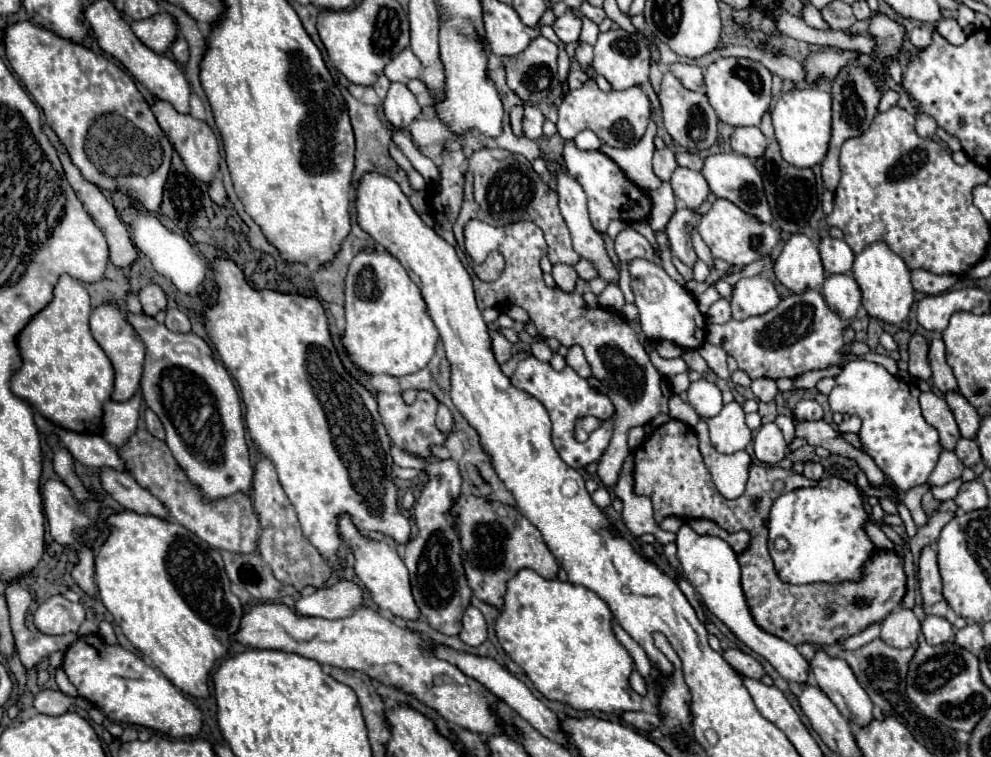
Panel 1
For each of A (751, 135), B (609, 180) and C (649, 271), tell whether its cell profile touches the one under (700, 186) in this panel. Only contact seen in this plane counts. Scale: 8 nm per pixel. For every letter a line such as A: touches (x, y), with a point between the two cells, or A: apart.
A: apart
B: apart
C: apart

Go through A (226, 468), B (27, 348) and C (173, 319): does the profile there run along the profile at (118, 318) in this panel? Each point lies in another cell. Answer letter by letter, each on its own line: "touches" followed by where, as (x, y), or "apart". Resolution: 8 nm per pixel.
A: touches (142, 343)
B: touches (102, 351)
C: apart

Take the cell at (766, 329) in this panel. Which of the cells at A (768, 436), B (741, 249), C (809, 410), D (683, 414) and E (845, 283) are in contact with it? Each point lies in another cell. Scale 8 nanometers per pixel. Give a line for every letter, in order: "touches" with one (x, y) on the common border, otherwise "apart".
A: apart
B: apart
C: apart
D: apart
E: touches (830, 308)

